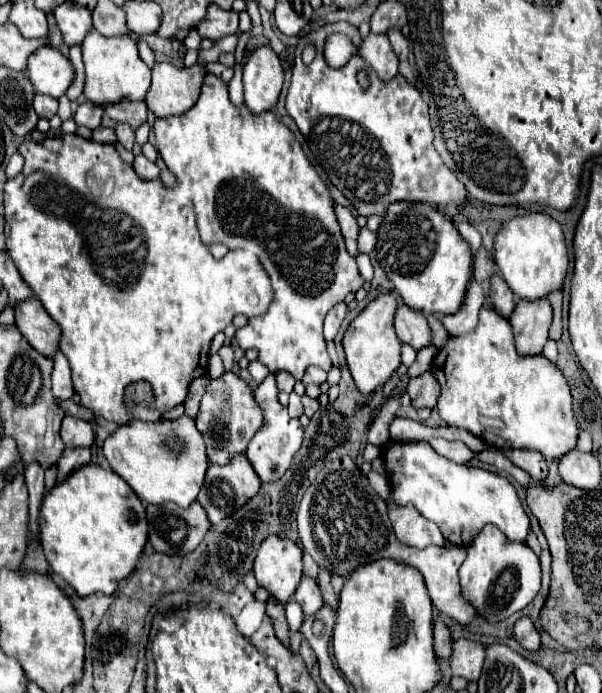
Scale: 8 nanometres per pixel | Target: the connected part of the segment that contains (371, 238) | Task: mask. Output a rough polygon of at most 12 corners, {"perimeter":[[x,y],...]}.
{"perimeter":[[360,230],[358,248],[370,254],[376,246],[376,232]]}

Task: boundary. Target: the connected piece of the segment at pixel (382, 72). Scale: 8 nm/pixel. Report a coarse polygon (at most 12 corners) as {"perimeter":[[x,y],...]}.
{"perimeter":[[368,34],[360,54],[382,80],[398,74],[386,34]]}

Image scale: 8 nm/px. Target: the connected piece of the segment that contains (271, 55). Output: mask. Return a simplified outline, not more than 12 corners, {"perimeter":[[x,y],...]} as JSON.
{"perimeter":[[270,46],[244,64],[244,104],[252,114],[276,106],[284,70]]}

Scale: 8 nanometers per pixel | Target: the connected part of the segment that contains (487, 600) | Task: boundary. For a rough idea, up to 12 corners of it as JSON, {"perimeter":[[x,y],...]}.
{"perimeter":[[488,524],[460,566],[464,598],[488,624],[524,610],[540,560]]}

